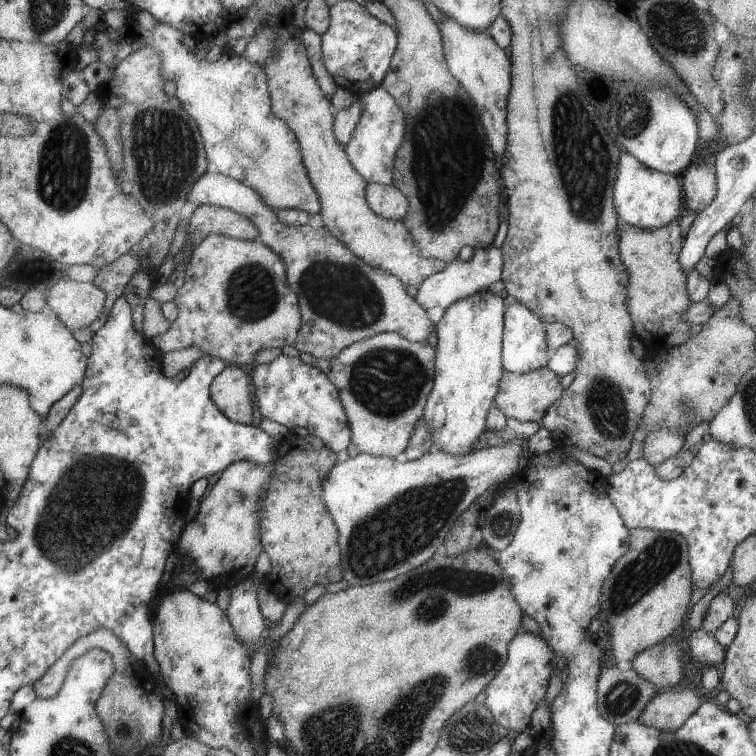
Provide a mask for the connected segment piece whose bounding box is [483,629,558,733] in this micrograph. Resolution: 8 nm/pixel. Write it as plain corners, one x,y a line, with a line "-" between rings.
523,629
509,642
506,664
499,669
497,676
485,688
483,704
491,711
494,721
505,730
522,733
529,724
529,716
535,710
537,702
543,698
547,690
549,676
553,672
553,664
558,660
557,654
551,652
546,640

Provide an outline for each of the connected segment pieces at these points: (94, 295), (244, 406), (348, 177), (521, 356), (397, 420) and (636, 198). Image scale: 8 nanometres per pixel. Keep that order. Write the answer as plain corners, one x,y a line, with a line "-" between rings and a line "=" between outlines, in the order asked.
61,279
46,293
46,305
69,330
88,327
101,315
105,292
93,283
=
226,365
210,384
210,398
234,423
253,424
253,408
249,396
249,376
242,368
=
299,28
295,30
295,36
288,40
274,35
274,52
261,67
269,83
270,109
287,123
298,138
302,162
318,194
321,209
318,210
316,222
364,263
394,274
403,281
403,286
418,286
430,274
439,272
446,262
420,255
417,243
401,219
384,219
370,209
365,193
367,182
351,166
345,147
334,137
335,111
330,99
318,86
301,38
302,30
=
511,302
503,319
502,363
505,372
524,373
545,367
549,362
549,356
545,323
523,303
=
383,331
355,341
332,359
315,359
305,353
297,356
304,363
324,371
338,387
351,430
350,444
345,450
348,457
365,453
374,457
398,458
409,444
433,388
434,348
426,340
411,342
399,333
=
619,155
618,172
613,184
614,211
619,223
640,229
653,230
675,220
681,208
681,186
679,180
667,173
643,166
633,155

